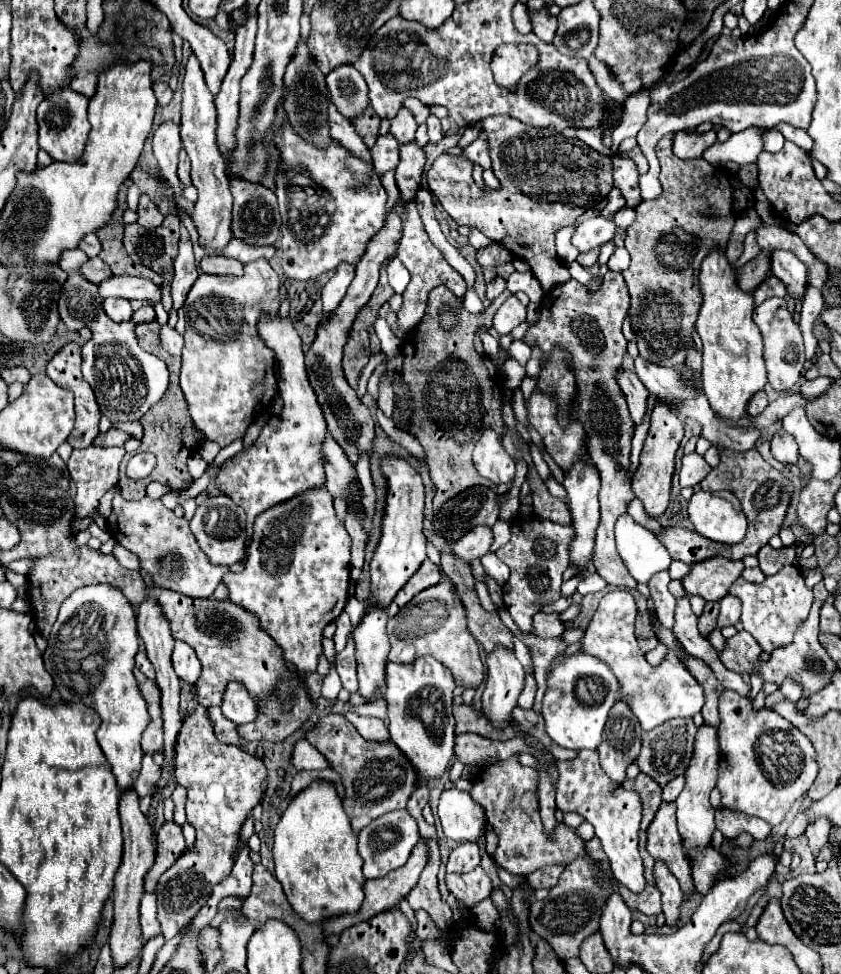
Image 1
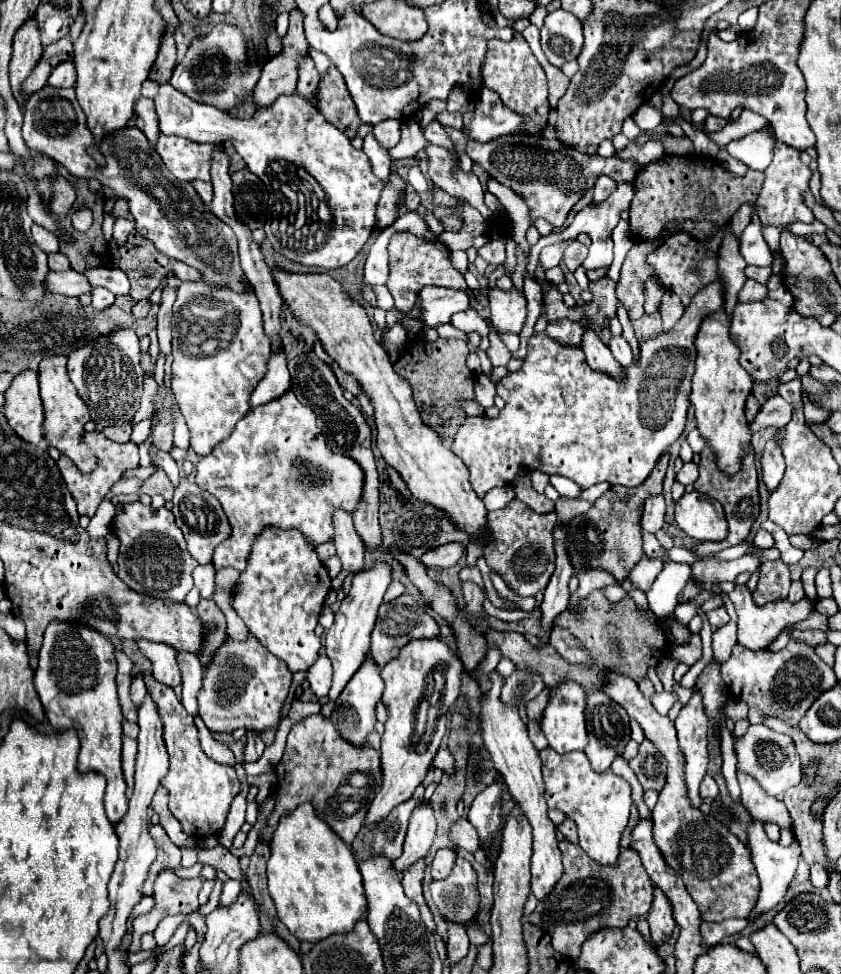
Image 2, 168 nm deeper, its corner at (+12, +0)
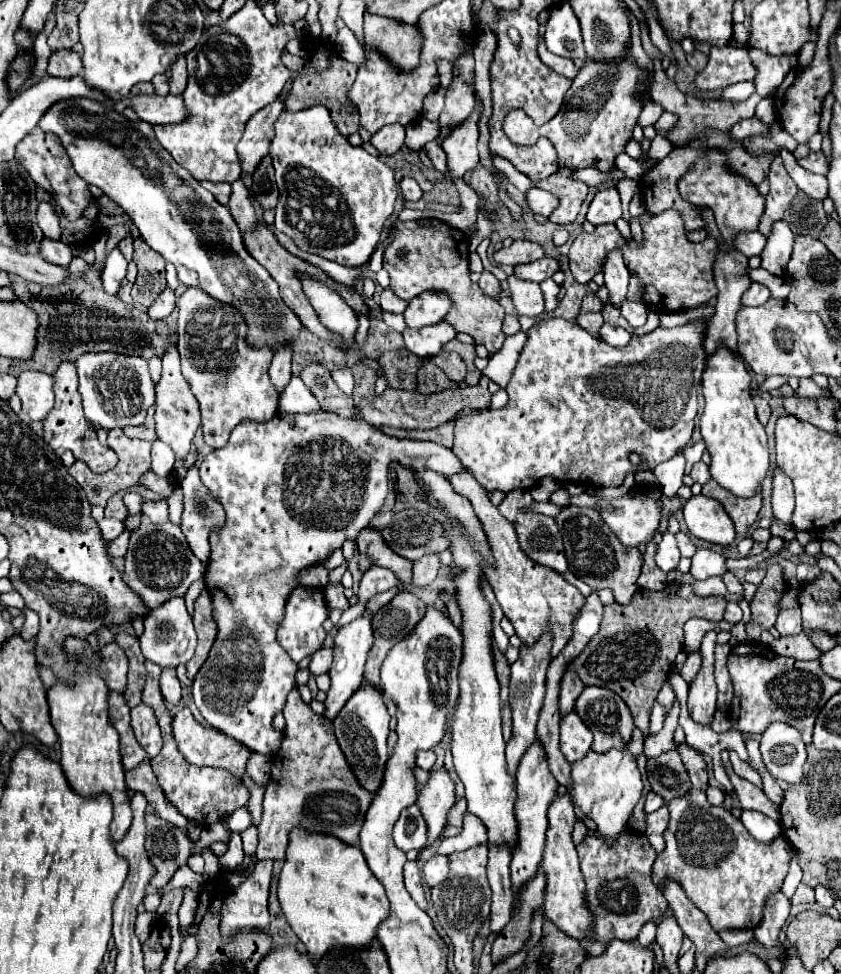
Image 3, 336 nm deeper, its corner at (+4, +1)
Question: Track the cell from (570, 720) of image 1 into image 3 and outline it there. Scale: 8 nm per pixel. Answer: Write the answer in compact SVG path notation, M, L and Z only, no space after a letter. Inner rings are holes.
M575 710L561 718L561 752L569 762L583 758L589 752L591 742L593 734Z

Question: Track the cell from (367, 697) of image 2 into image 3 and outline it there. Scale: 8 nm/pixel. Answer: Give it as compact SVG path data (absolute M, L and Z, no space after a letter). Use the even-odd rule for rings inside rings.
M363 684L357 692L353 692L353 696L341 708L337 718L333 720L333 726L335 726L335 736L339 740L339 746L343 748L343 754L347 756L359 782L363 784L363 788L375 794L381 784L385 762L389 756L389 750L387 750L389 714L383 702L383 690L375 684Z

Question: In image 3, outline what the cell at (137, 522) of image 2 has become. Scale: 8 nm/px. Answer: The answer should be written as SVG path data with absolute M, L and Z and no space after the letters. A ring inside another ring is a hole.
M141 514L141 528L133 530L129 550L125 554L123 580L133 592L143 598L147 608L159 608L159 604L165 604L173 598L183 598L191 582L199 580L203 572L205 564L199 562L197 556L193 556L179 524L173 524L171 520L153 524L145 514Z

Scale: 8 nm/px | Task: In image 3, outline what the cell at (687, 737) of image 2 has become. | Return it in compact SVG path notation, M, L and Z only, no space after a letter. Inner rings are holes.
M709 630L701 642L703 666L689 686L687 708L693 722L701 726L709 726L713 722L713 714L717 710L717 686L713 678L713 650L715 650L715 630Z

